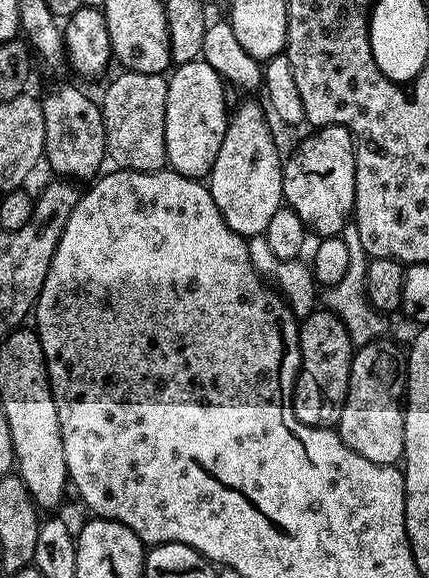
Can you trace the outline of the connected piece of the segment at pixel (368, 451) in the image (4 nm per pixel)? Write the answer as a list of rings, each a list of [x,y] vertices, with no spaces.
[[[378,339],[375,341],[371,341],[366,345],[360,346],[353,354],[353,362],[351,363],[351,379],[349,380],[349,390],[347,391],[347,395],[345,396],[344,405],[340,406],[339,412],[341,413],[337,417],[337,422],[335,422],[335,428],[337,433],[343,439],[343,443],[347,447],[351,447],[351,451],[355,455],[359,455],[361,460],[370,461],[371,463],[375,463],[378,467],[393,467],[398,464],[404,458],[405,455],[405,415],[402,409],[402,401],[403,401],[403,390],[407,384],[407,361],[403,356],[402,350],[401,353],[396,349],[395,346],[392,345],[391,342],[385,341],[386,339]]]

